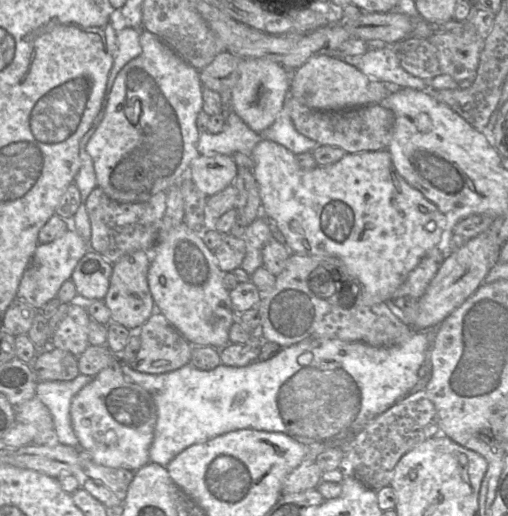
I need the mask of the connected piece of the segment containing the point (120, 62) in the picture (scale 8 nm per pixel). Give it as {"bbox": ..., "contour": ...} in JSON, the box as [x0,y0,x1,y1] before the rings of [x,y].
{"bbox":[102,24,142,106],"contour":[[[122,24],[117,25],[117,56],[110,70],[106,85],[102,106],[106,106],[105,100],[109,97],[114,80],[119,71],[132,59],[139,56],[142,52],[140,44],[140,29],[128,27]]]}

